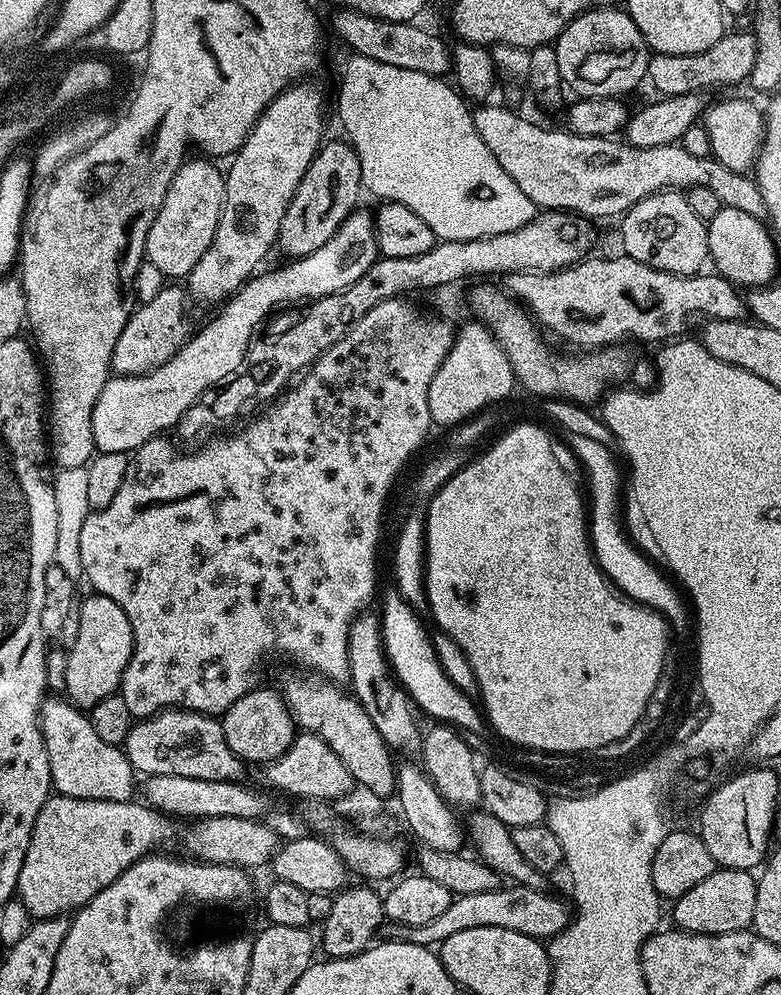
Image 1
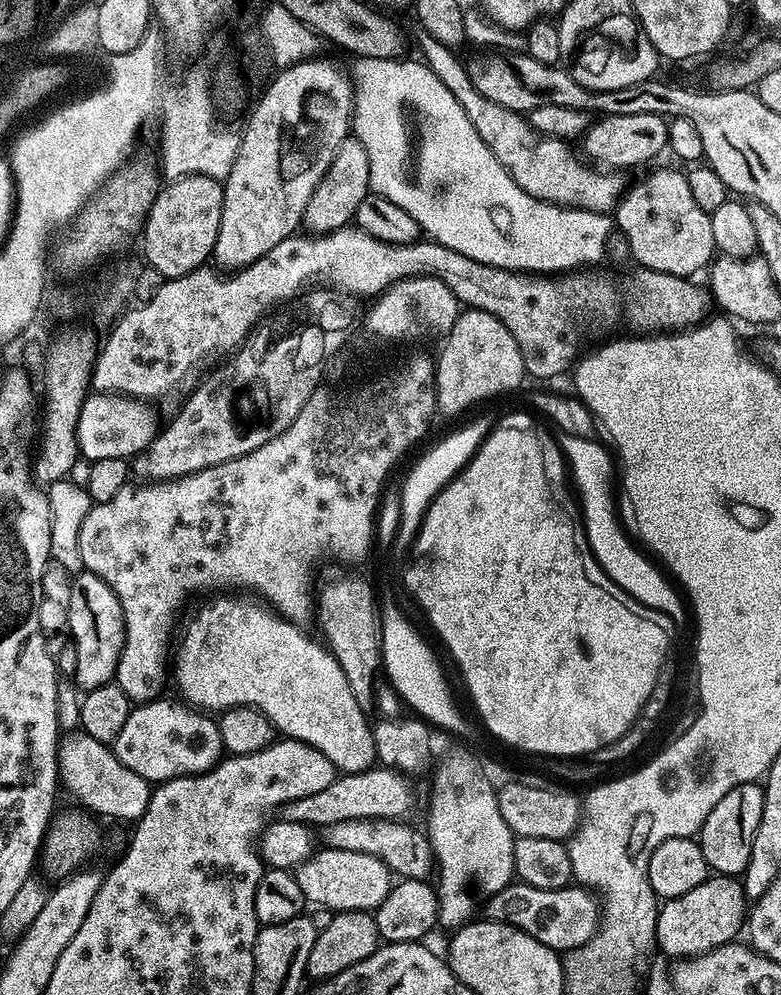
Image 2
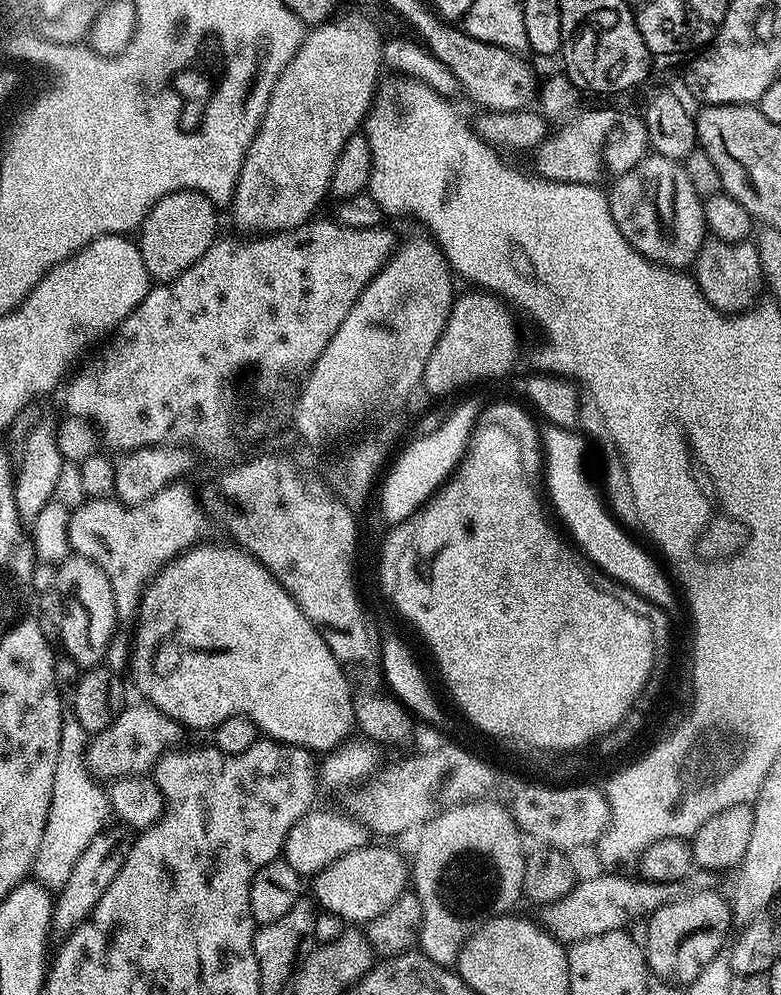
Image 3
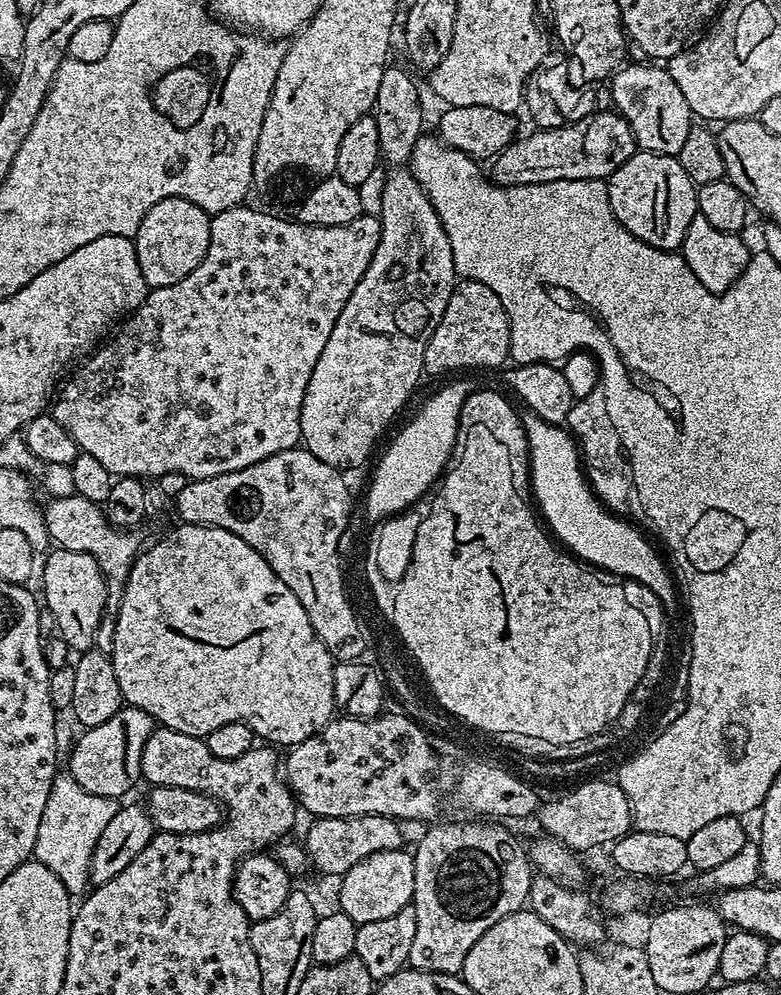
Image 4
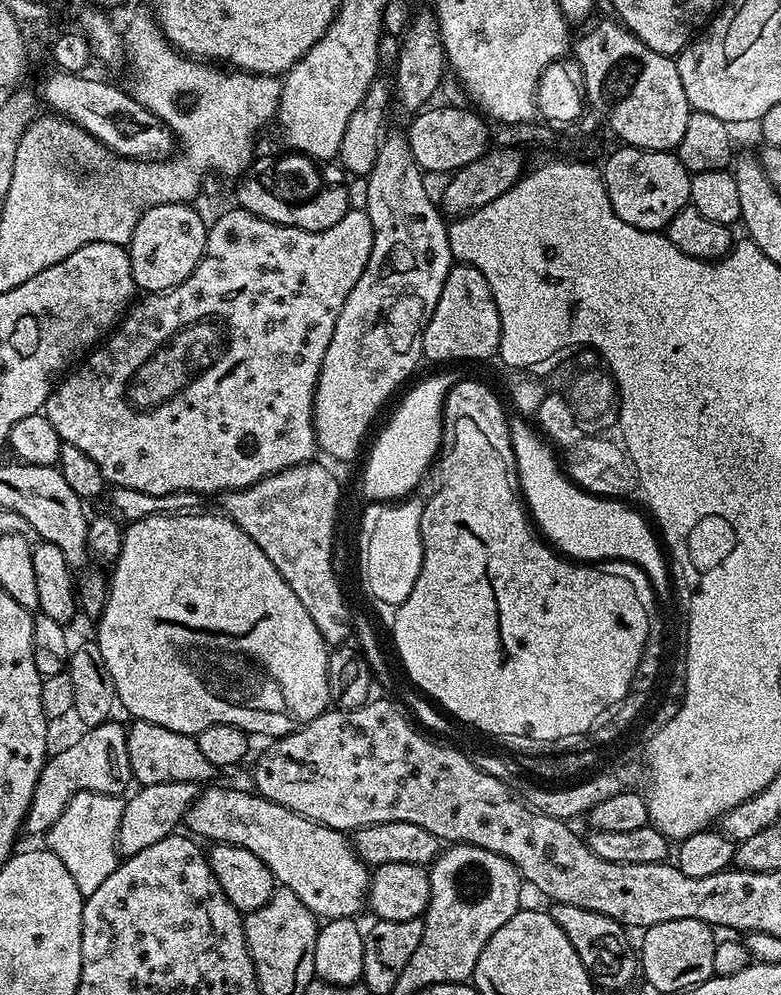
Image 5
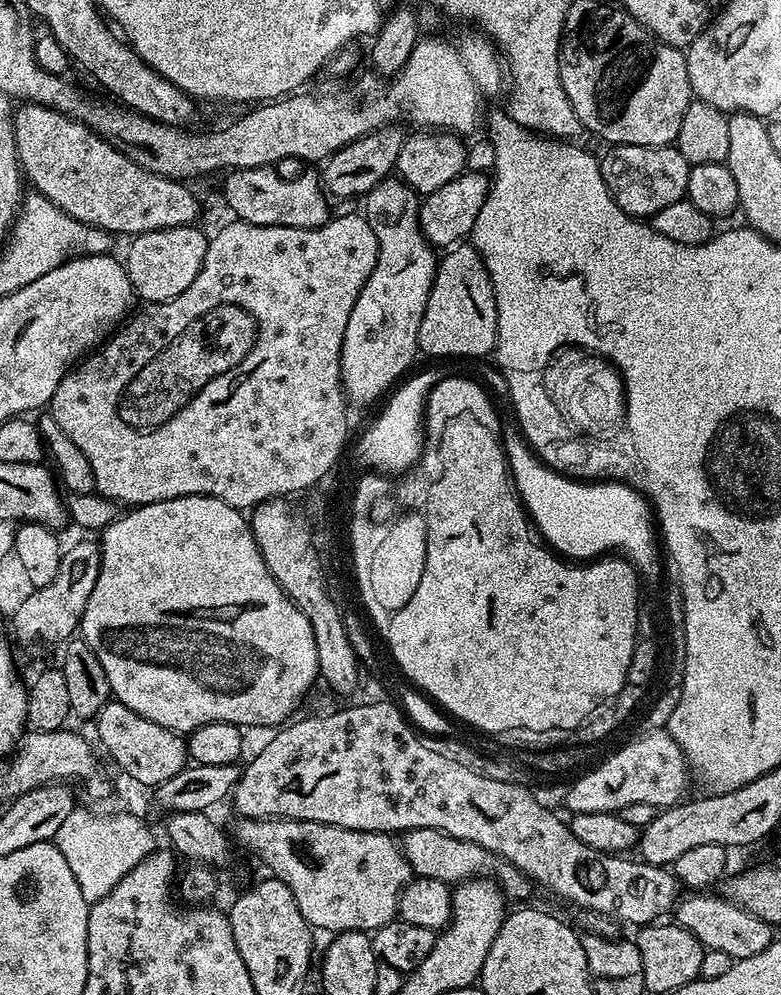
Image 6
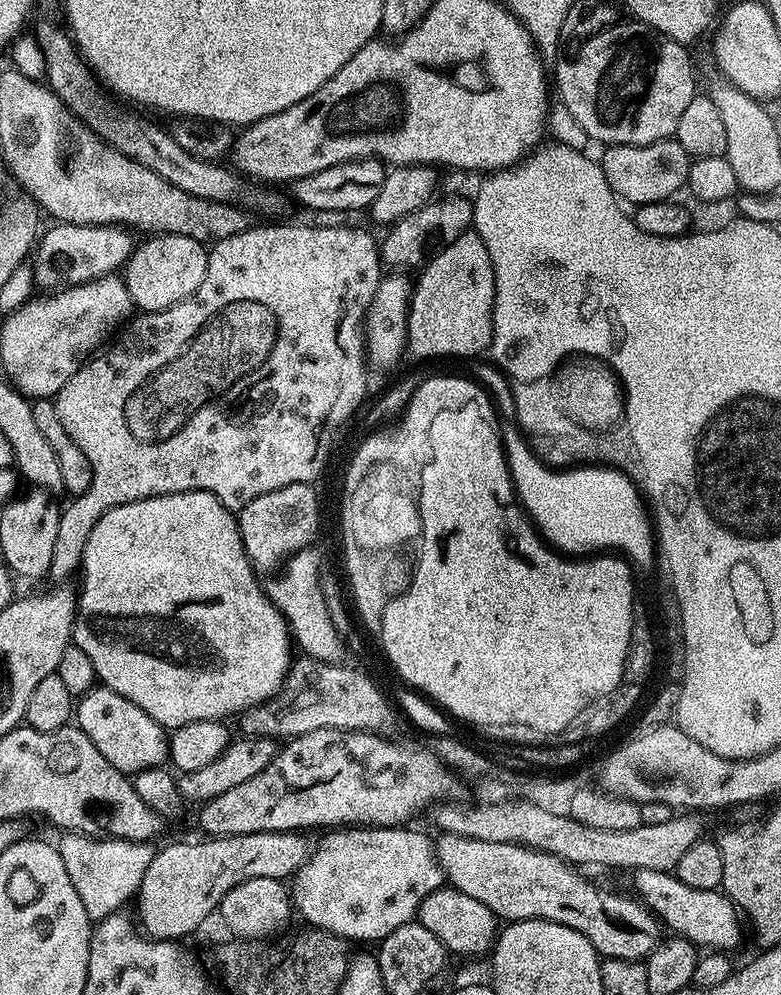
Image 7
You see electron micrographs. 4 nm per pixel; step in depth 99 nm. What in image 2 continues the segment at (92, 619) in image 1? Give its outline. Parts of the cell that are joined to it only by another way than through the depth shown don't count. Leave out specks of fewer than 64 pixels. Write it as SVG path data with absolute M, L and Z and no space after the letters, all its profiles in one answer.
M85 570L75 573L71 577L66 615L68 632L72 635L69 636L70 642L74 650L78 650L78 670L74 677L76 687L87 690L113 683L124 645L124 615L114 590L110 590L110 586L106 586L106 582L92 572Z

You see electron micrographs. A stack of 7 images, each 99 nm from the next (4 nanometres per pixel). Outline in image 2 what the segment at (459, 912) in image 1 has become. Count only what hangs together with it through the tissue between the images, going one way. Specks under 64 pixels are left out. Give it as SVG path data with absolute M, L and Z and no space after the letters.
M513 882L488 899L486 911L487 919L514 926L530 934L530 938L538 938L542 946L550 946L561 954L571 953L585 944L600 927L597 897L583 886L542 890L538 886Z

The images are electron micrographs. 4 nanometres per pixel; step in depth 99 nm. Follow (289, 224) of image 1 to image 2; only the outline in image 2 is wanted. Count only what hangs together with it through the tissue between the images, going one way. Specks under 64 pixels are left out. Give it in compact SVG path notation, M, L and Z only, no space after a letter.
M350 134L334 154L318 186L314 186L314 194L310 194L310 202L306 202L303 227L309 233L323 234L351 225L358 202L370 195L369 182L370 158L366 158L366 146L362 146L362 142L358 142L358 138Z

